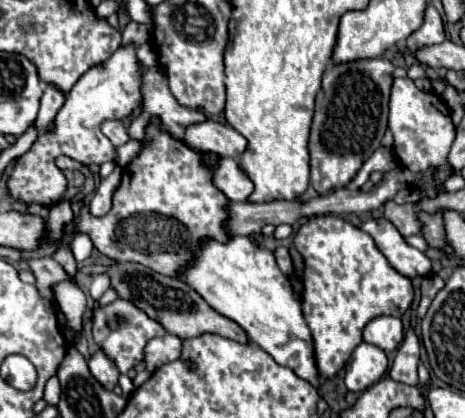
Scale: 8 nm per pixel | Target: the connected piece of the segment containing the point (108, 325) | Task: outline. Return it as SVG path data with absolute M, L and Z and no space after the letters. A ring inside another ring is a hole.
M115 300L113 304L99 308L93 314L93 338L105 350L105 354L111 360L115 360L121 374L127 374L133 366L137 366L143 360L143 348L151 338L157 338L163 334L165 334L165 330L159 322L151 320L147 314L137 310L127 300Z

